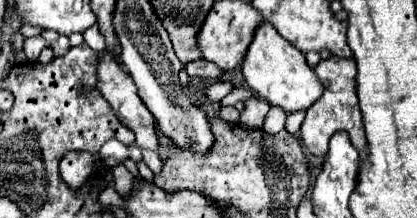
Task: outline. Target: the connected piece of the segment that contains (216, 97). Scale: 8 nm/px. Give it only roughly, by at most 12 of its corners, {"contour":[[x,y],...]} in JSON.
{"contour":[[216,82],[206,88],[210,102],[220,102],[234,86]]}

